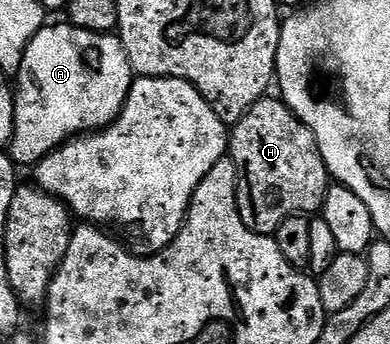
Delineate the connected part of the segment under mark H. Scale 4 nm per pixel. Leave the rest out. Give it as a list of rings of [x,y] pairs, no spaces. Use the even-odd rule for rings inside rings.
[[[271,98],[259,99],[243,114],[241,121],[230,128],[229,158],[234,161],[237,169],[233,202],[239,207],[241,221],[245,221],[253,233],[274,236],[281,221],[290,215],[302,213],[311,217],[322,208],[323,199],[327,196],[329,176],[321,157],[321,149],[311,130],[287,108],[282,98]]]

